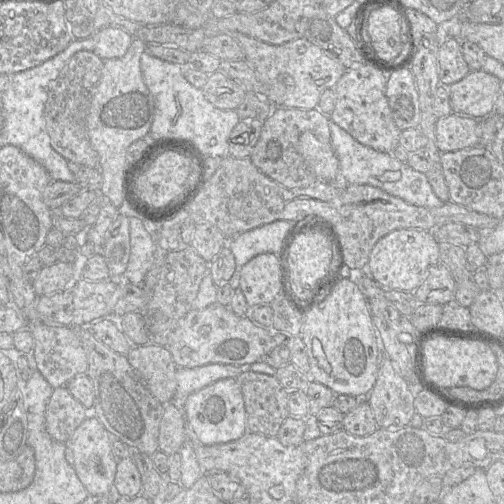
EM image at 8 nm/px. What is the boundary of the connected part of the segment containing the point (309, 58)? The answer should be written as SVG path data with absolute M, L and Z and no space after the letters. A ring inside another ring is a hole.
M225 30L219 33L228 34L239 43L244 52L244 59L259 74L261 82L267 86L267 99L274 106L317 108L322 92L334 88L347 70L335 55L304 37L281 45L273 45L237 31Z

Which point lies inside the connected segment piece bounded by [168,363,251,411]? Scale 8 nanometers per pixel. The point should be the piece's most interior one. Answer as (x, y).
(188, 379)

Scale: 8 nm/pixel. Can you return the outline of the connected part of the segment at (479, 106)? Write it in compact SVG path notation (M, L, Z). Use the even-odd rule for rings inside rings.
M483 70L470 71L464 78L448 86L452 111L465 117L483 119L494 113L501 81Z

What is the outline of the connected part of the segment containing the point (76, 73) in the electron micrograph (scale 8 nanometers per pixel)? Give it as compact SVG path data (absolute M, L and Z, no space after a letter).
M81 50L75 53L58 77L49 84L44 107L46 129L54 150L66 160L90 168L99 168L100 159L88 138L86 117L103 65L104 60L93 51Z

